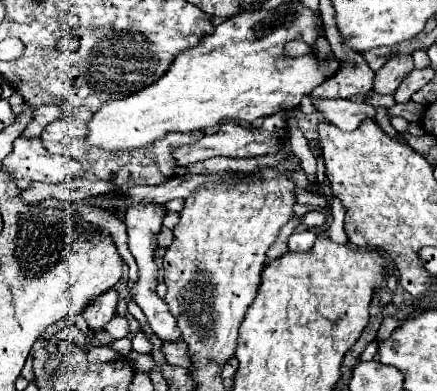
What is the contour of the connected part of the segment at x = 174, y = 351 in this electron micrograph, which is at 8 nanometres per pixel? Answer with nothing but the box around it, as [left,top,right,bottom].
[162,340,190,368]

